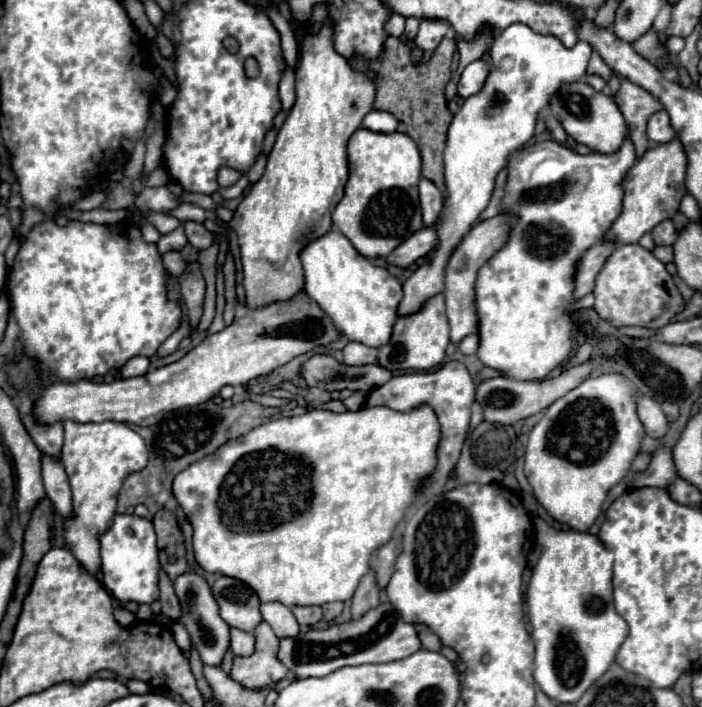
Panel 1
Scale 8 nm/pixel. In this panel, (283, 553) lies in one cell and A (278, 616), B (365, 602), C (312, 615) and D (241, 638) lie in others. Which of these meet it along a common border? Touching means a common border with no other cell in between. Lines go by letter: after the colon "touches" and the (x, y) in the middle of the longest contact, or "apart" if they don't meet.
A: touches (278, 601)
B: touches (359, 583)
C: touches (305, 605)
D: apart

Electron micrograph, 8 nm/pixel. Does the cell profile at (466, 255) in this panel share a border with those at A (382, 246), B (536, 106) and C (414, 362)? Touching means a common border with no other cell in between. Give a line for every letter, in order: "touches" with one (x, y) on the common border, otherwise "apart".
A: apart
B: touches (451, 255)
C: touches (447, 318)

